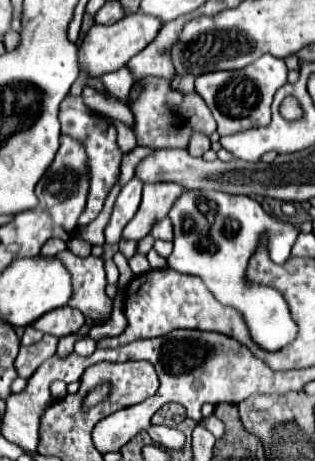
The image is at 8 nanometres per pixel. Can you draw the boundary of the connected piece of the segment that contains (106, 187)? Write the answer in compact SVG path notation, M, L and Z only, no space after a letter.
M68 94L62 100L60 106L60 124L62 124L62 134L82 142L82 146L86 148L86 170L88 170L88 178L90 178L90 192L88 192L88 202L84 212L78 218L78 226L86 226L90 224L102 210L104 200L108 196L108 192L112 190L112 186L118 180L120 174L120 162L122 162L122 150L116 144L116 126L112 124L112 118L98 114L94 110L90 110L84 100L80 100L80 96L72 96Z

